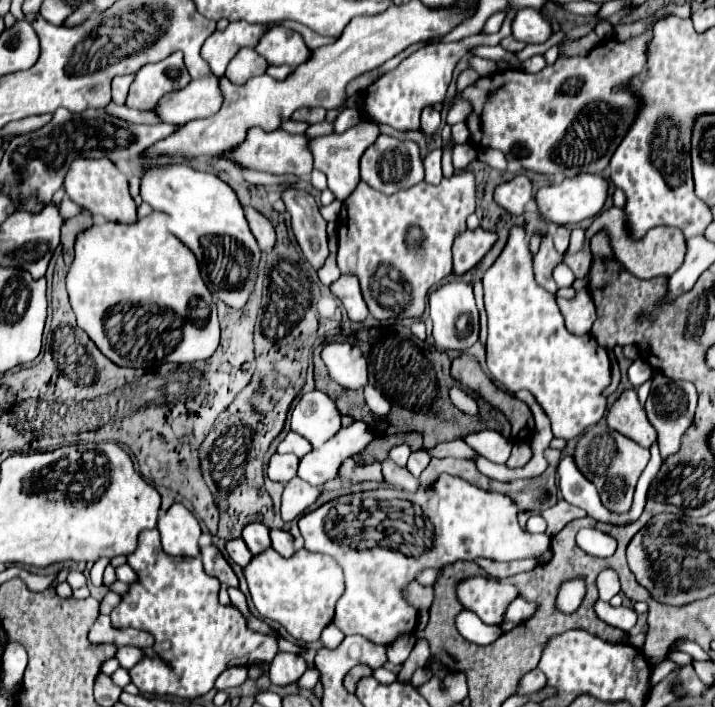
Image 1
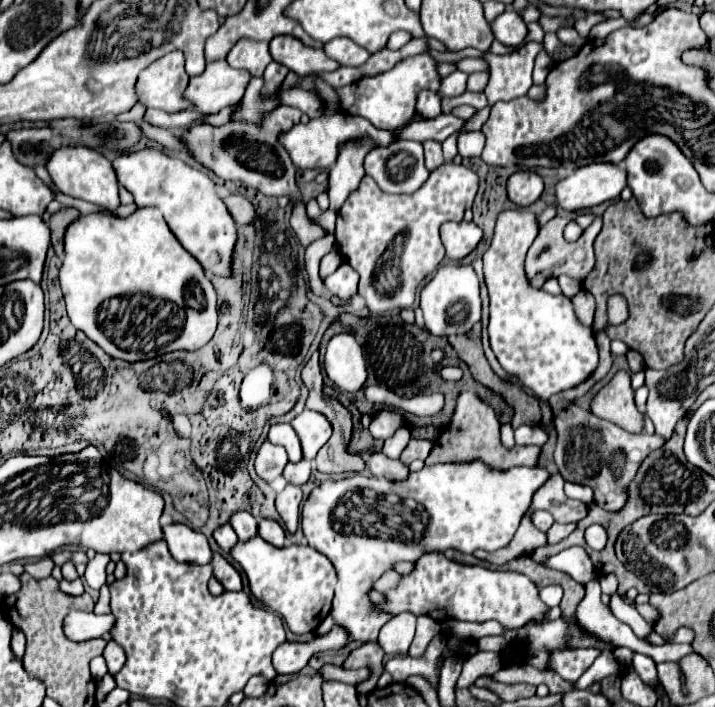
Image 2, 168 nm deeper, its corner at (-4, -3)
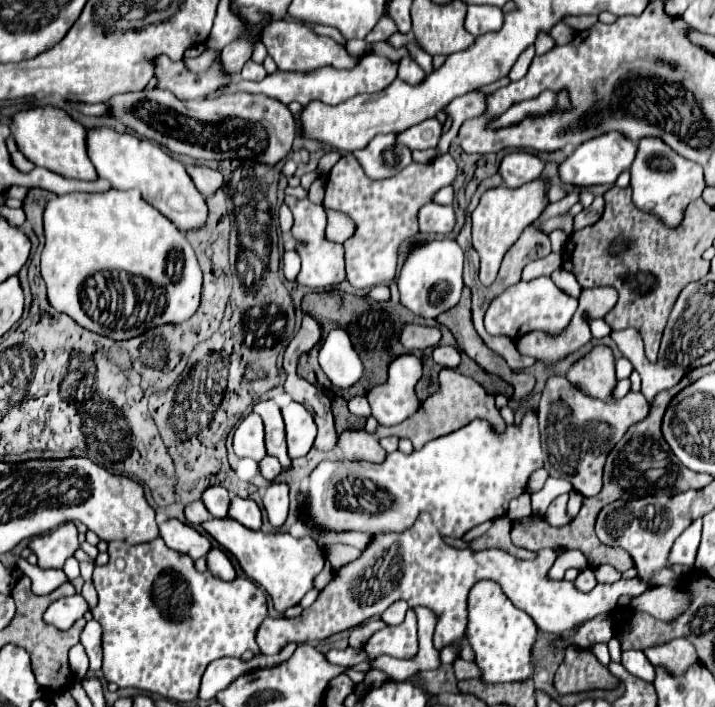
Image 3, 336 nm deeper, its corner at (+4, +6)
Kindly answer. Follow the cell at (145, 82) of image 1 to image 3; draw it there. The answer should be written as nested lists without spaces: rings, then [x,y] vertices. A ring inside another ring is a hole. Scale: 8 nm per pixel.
[[[167,55],[155,57],[155,79],[157,89],[171,91],[179,99],[203,99],[217,91],[221,85],[227,85],[227,75],[219,75],[219,63],[215,61],[207,71],[203,73],[191,73],[183,61],[173,63]]]

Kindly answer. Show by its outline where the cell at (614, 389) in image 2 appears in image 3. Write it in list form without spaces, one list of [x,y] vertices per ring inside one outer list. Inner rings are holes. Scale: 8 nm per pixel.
[[[595,347],[585,359],[573,365],[567,373],[571,385],[575,385],[581,393],[599,399],[599,401],[613,401],[613,391],[617,385],[615,377],[615,359],[609,347]]]

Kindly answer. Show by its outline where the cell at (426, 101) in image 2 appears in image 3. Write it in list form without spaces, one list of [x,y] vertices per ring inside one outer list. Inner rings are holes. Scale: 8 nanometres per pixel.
[[[401,59],[399,61],[399,79],[403,79],[409,85],[419,85],[425,79],[425,71],[413,59]]]

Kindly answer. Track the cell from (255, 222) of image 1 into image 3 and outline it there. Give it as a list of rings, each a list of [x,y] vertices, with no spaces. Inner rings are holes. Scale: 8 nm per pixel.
[[[187,167],[187,171],[203,195],[213,195],[225,185],[223,175],[219,171],[209,171],[209,167]]]

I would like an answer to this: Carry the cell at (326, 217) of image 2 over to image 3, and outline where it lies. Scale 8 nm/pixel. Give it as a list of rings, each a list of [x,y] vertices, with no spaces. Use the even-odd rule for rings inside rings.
[[[285,197],[285,203],[289,205],[293,213],[293,237],[305,245],[297,245],[297,251],[301,255],[301,271],[297,275],[297,283],[305,287],[327,287],[327,285],[337,285],[345,279],[345,263],[343,263],[343,245],[329,243],[325,239],[325,225],[327,225],[327,215],[323,205],[315,205],[309,199],[295,199],[295,197]]]

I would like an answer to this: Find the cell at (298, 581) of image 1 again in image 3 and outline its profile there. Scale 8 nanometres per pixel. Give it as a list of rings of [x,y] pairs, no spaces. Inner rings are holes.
[[[209,519],[201,525],[223,549],[227,549],[239,561],[245,575],[259,583],[271,597],[273,607],[283,615],[289,607],[297,605],[307,591],[315,587],[315,577],[323,571],[323,549],[311,539],[295,539],[289,533],[263,533],[243,527],[235,519]]]

